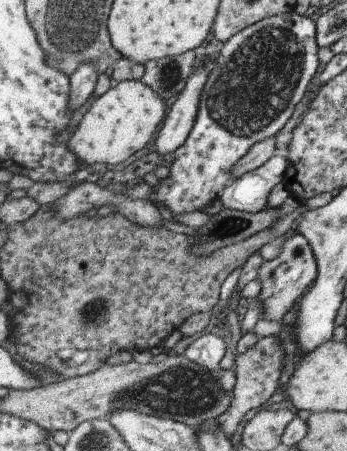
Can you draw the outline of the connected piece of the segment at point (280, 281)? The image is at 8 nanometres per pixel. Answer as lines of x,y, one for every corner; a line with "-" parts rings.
297,233
283,238
279,254
273,260
265,260
256,276
261,290
256,296
265,304
263,319
278,322
293,306
295,300
303,298
317,276
316,262
307,240

